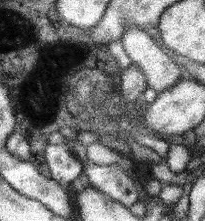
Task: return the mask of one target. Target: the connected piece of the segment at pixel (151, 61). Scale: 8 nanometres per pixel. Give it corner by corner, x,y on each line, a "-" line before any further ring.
125,24
121,42
132,62
141,68
146,84
158,94
182,80
177,63
159,48
146,30

